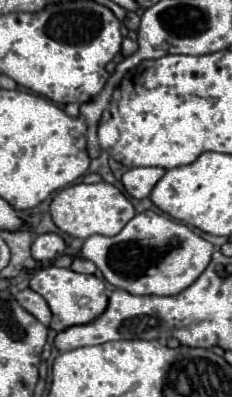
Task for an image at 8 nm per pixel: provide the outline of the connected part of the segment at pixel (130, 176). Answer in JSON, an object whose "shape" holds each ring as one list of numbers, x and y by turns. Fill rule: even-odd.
{"shape":[[134,167,122,175,124,189,134,199,144,199,150,195,152,187,162,179,166,171,162,167]]}

